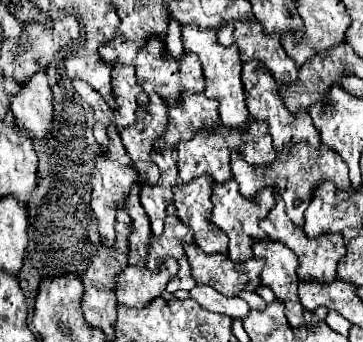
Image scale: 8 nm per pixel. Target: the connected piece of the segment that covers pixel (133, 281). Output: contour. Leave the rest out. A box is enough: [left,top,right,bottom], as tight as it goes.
[116,259,178,309]

